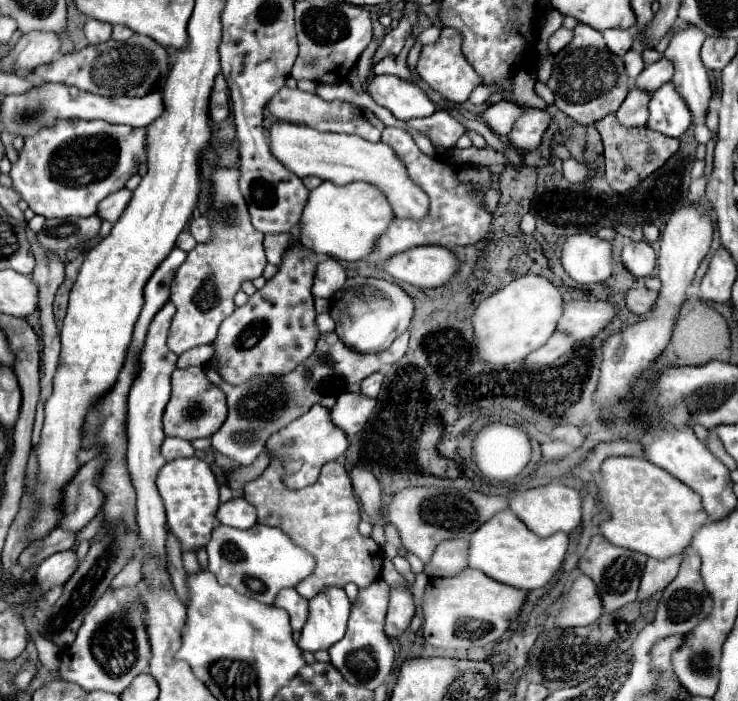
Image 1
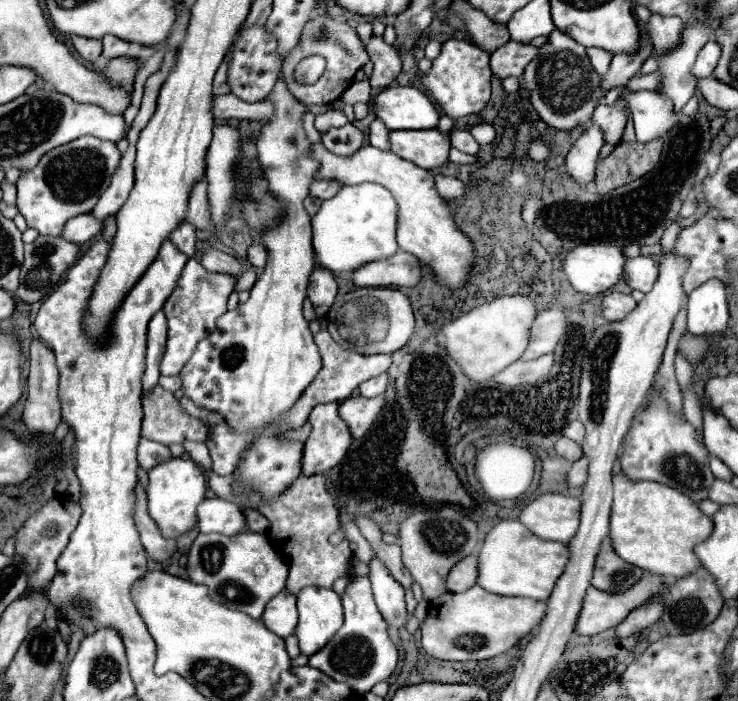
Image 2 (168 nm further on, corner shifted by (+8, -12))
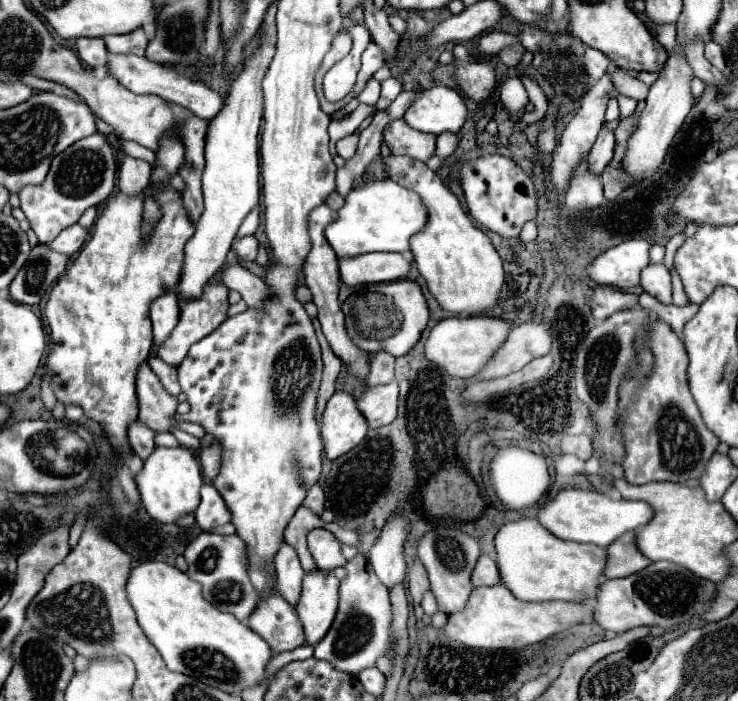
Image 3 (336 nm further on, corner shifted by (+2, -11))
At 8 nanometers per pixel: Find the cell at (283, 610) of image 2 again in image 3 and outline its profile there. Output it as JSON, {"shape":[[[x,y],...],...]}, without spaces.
{"shape":[[[284,543],[276,555],[276,591],[284,595],[284,599],[292,605],[296,605],[300,587],[302,587],[302,577],[304,569],[300,565],[300,559],[288,543]]]}

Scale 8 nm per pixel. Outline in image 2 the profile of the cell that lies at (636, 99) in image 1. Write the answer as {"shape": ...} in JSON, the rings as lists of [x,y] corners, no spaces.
{"shape":[[[596,124],[588,126],[584,134],[576,140],[576,144],[566,156],[566,168],[574,182],[588,184],[594,178],[594,162],[604,144],[606,144],[604,132]]]}

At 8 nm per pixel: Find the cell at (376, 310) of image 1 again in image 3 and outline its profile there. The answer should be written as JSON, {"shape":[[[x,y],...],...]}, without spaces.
{"shape":[[[410,279],[392,281],[392,283],[372,283],[358,287],[342,305],[346,315],[346,329],[350,339],[368,353],[388,351],[394,357],[406,355],[416,341],[420,339],[422,331],[428,325],[430,311],[426,297],[418,283]]]}

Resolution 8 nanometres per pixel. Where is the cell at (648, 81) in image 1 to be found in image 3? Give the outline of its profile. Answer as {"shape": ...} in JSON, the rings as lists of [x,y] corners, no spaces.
{"shape":[[[602,129],[596,143],[594,143],[594,147],[592,147],[592,151],[590,151],[590,155],[588,155],[588,171],[592,175],[598,175],[598,177],[602,175],[606,163],[610,163],[610,159],[612,159],[614,143],[616,143],[614,133]]]}

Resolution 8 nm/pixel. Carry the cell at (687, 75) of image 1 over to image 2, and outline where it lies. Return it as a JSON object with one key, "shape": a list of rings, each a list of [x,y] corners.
{"shape":[[[656,14],[650,16],[648,34],[650,34],[654,50],[658,54],[672,52],[680,44],[682,32],[684,32],[684,22],[680,18],[676,18],[676,16],[664,18],[664,16],[656,16]]]}

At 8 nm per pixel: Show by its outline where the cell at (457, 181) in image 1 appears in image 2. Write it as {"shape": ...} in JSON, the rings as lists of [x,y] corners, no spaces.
{"shape":[[[374,120],[370,124],[370,144],[374,148],[380,148],[380,150],[390,150],[390,140],[388,140],[388,128],[380,122],[380,120]]]}

